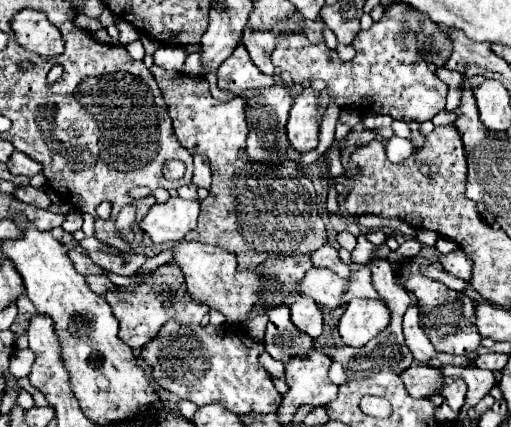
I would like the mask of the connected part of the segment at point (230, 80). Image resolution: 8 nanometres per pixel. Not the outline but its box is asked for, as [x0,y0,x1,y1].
[218,42,274,94]

